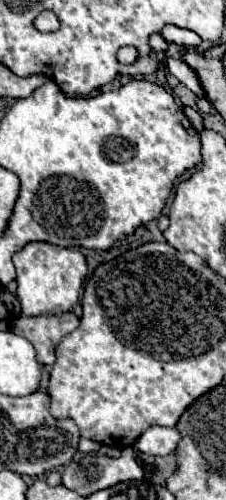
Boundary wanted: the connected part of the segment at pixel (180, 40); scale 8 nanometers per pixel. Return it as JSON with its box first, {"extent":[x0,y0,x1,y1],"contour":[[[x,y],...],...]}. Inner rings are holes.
{"extent":[161,25,203,49],"contour":[[[167,25],[161,35],[169,41],[169,43],[175,43],[183,49],[193,49],[193,47],[199,47],[203,43],[203,39],[195,33],[195,31],[189,31],[189,29],[181,29],[181,27],[175,27],[175,25]]]}

